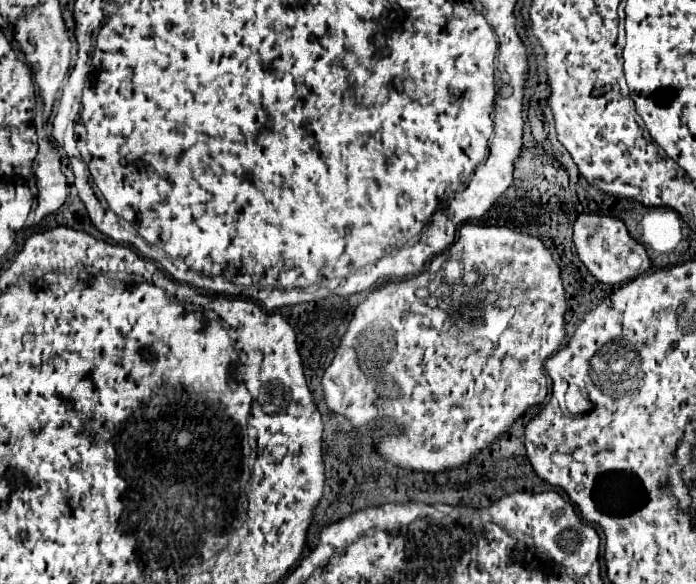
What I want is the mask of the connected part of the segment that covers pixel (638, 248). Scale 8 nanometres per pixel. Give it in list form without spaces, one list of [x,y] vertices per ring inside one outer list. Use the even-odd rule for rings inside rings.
[[[597,213],[579,215],[573,225],[573,243],[577,247],[579,259],[589,269],[589,273],[605,285],[619,285],[619,283],[631,281],[641,273],[649,271],[651,267],[645,247],[629,235],[625,223],[617,217],[597,215]]]

